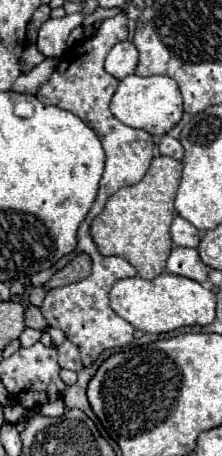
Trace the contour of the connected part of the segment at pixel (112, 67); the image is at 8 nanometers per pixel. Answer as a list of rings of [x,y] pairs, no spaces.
[[[121,41],[117,43],[105,61],[105,69],[115,77],[115,79],[123,79],[131,73],[135,73],[135,67],[139,63],[139,51],[135,47],[133,41]]]

